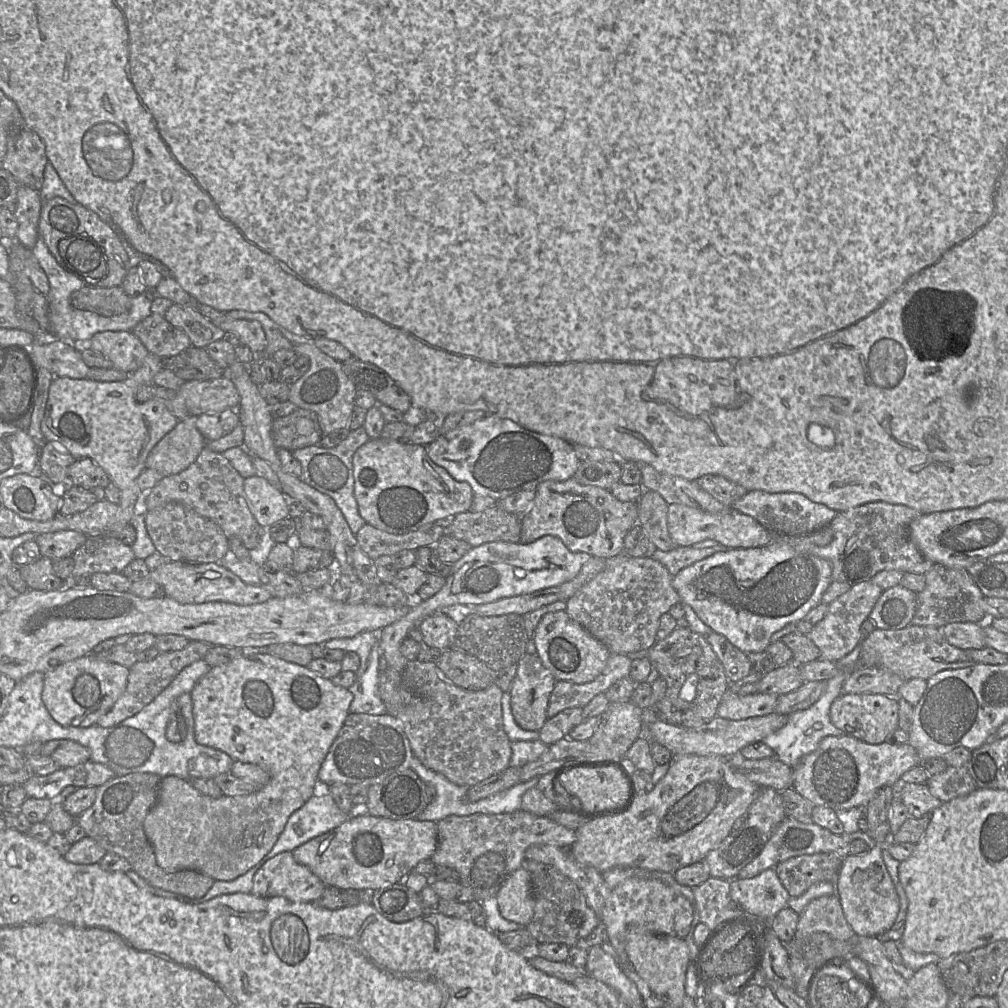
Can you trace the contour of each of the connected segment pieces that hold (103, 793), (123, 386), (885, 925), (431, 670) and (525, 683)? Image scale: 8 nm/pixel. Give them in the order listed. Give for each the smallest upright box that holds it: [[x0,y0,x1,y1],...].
[[76,773,214,903],[41,353,178,534],[833,843,899,936],[378,660,512,787],[509,653,556,731]]

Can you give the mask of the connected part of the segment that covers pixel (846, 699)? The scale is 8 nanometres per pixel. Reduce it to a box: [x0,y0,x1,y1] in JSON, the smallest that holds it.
[831,694,898,744]

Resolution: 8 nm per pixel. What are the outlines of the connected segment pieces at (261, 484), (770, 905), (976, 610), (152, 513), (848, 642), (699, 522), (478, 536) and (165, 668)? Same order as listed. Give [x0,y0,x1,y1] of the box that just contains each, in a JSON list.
[[244,476,288,528],[730,868,791,922],[911,564,987,627],[145,502,230,564],[807,580,883,662],[668,504,774,548],[444,503,521,548],[96,642,213,727]]

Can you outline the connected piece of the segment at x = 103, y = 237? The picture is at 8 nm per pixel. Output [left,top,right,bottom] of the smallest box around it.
[39,197,135,288]

